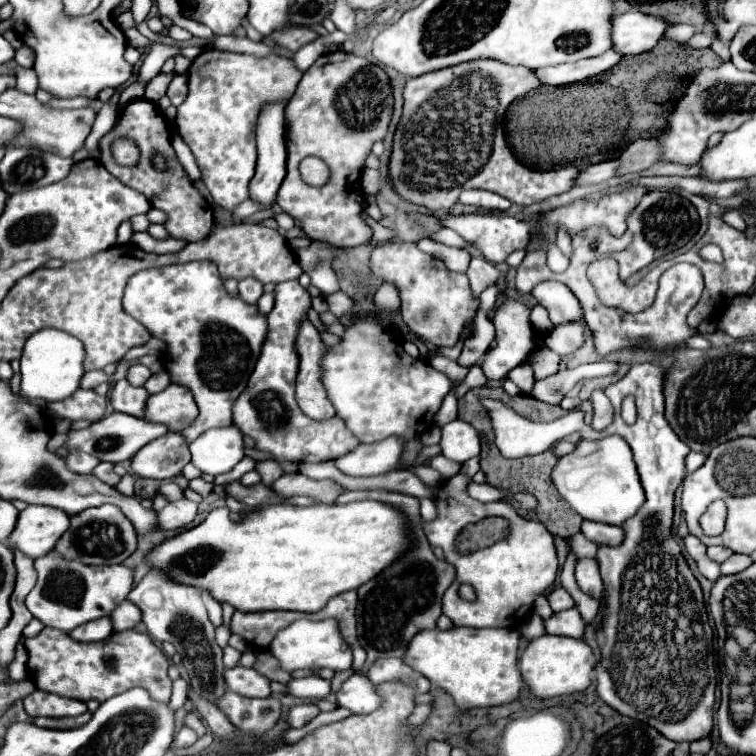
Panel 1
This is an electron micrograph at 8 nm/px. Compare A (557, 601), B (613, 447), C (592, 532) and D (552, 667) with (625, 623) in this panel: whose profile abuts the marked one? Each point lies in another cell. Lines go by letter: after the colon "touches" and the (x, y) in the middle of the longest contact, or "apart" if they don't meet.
A: apart
B: touches (635, 466)
C: touches (621, 539)
D: touches (594, 669)

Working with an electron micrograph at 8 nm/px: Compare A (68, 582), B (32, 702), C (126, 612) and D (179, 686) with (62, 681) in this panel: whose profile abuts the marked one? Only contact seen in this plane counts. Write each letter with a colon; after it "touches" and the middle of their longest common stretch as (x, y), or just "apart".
A: touches (57, 628)
B: touches (59, 695)
C: touches (126, 630)
D: touches (171, 691)

